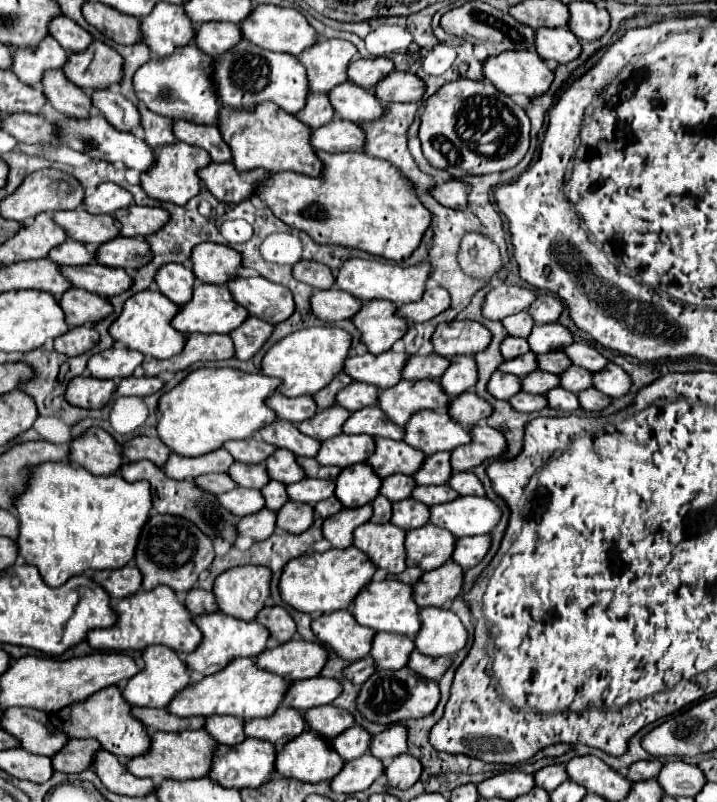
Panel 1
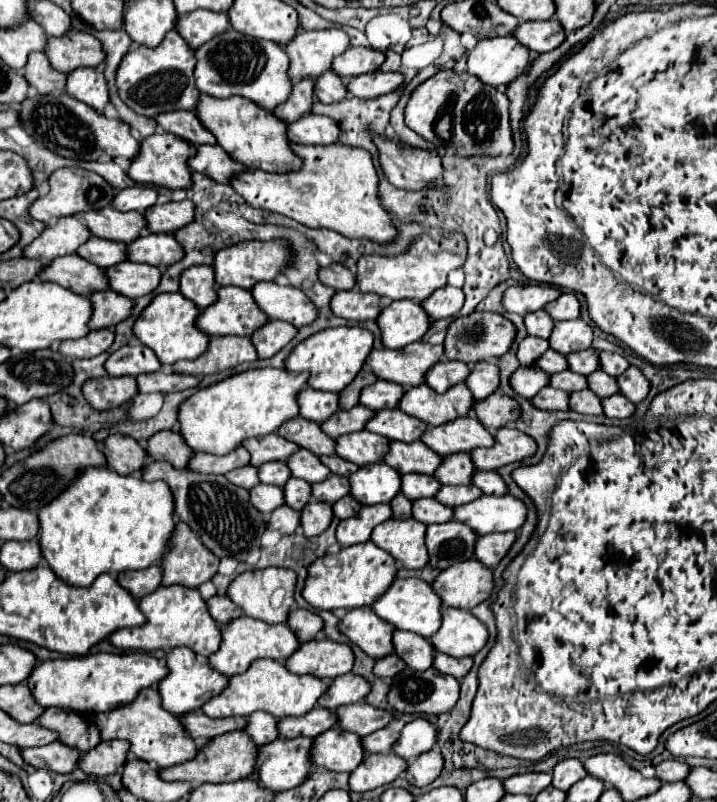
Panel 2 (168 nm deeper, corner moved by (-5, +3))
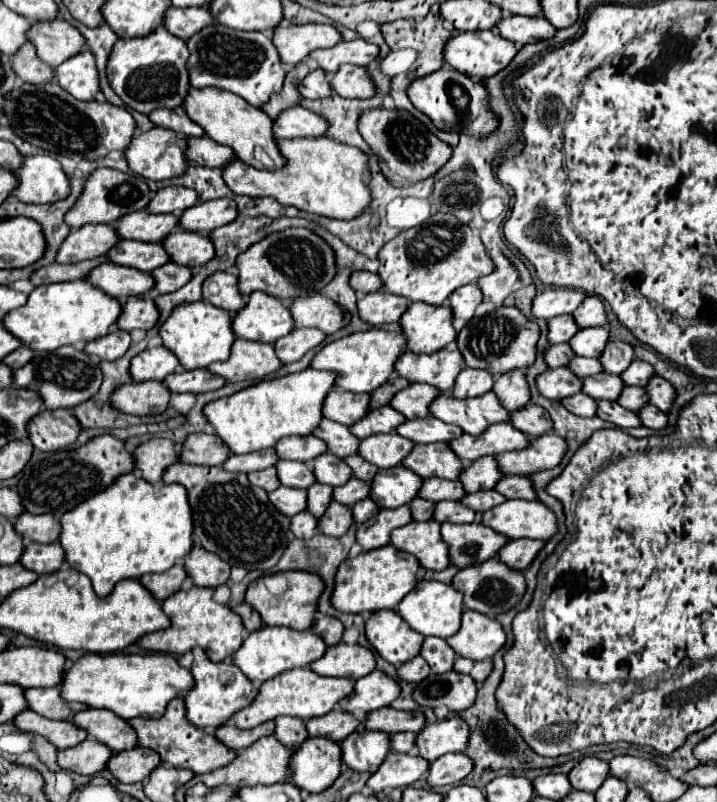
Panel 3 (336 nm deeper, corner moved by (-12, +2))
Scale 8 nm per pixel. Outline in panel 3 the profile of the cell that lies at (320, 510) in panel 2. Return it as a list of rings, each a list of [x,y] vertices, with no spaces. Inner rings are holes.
[[[333,500],[329,504],[329,510],[325,510],[325,514],[319,518],[319,526],[317,528],[325,536],[343,536],[349,530],[351,524],[353,524],[351,508]]]

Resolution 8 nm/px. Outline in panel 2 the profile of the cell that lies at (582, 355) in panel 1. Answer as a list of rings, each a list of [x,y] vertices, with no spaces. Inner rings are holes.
[[[602,351],[600,353],[600,361],[602,361],[602,371],[606,371],[612,377],[622,375],[630,367],[630,363],[622,355],[618,355],[618,353],[606,353],[606,351]]]

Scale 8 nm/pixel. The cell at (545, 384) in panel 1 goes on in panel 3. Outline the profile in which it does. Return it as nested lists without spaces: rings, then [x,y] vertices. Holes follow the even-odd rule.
[[[605,372],[583,378],[583,392],[597,400],[617,400],[621,388],[623,388],[623,380],[619,376],[611,376]]]

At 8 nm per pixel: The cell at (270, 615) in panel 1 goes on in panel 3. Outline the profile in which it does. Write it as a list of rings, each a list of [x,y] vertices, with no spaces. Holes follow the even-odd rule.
[[[319,616],[313,622],[313,632],[317,636],[321,636],[327,646],[333,646],[339,642],[339,638],[343,634],[343,624],[333,616]]]

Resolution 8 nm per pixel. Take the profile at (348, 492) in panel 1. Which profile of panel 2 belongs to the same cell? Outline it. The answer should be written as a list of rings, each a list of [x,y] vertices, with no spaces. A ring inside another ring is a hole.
[[[374,463],[360,467],[358,473],[350,475],[350,483],[352,497],[362,505],[390,503],[400,491],[400,473],[386,463]]]

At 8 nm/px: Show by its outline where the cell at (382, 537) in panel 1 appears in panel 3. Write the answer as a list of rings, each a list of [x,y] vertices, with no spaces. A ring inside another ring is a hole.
[[[435,520],[409,522],[409,526],[397,528],[391,534],[391,544],[397,550],[409,552],[419,558],[419,564],[427,570],[443,570],[449,566],[447,544],[441,540],[439,526]]]

